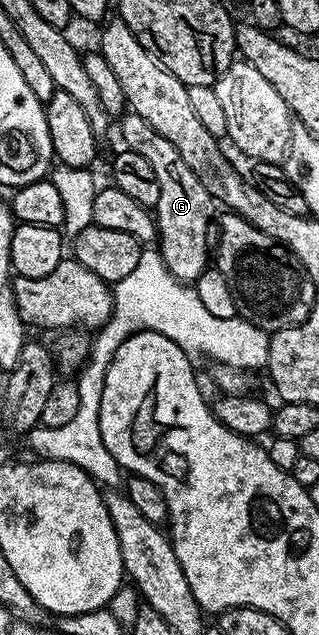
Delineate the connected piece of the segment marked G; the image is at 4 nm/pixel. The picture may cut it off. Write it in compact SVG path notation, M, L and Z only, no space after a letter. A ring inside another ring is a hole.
M128 111L119 118L120 137L123 148L142 155L142 159L150 162L150 167L158 174L158 203L154 210L156 218L156 231L158 234L158 252L164 260L166 268L178 281L188 283L193 280L192 253L209 252L208 224L213 224L212 205L214 198L212 192L204 186L201 174L190 171L186 167L186 159L174 151L174 143L162 139L142 115Z

